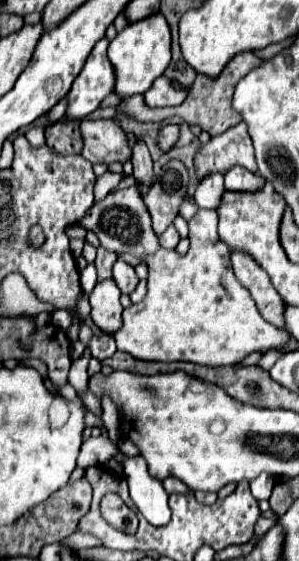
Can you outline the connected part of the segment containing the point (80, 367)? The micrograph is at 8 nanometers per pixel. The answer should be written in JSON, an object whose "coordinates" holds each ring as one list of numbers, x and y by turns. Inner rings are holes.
{"coordinates":[[87,347,85,353,83,353,77,361,73,361,71,371,69,371,69,383,71,383,71,385,75,387,75,391,81,393,81,395,87,391,87,381,89,381,87,365,89,365,89,361,91,361,91,349]]}

